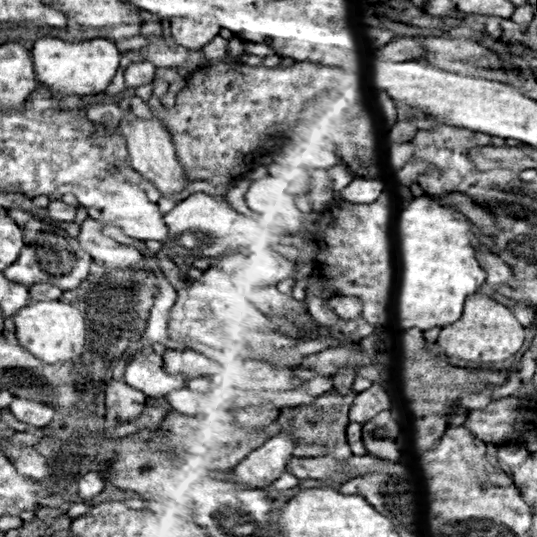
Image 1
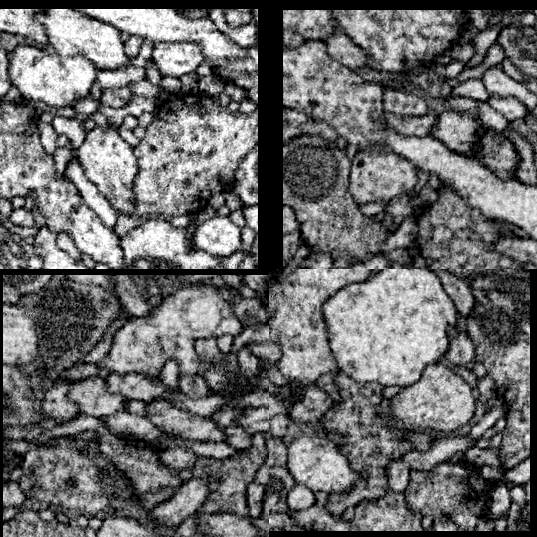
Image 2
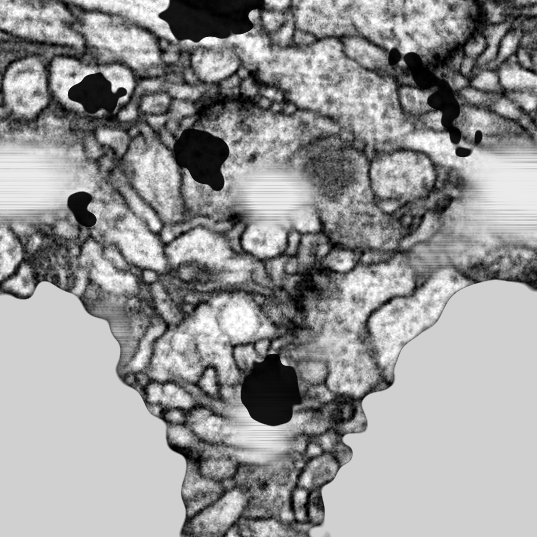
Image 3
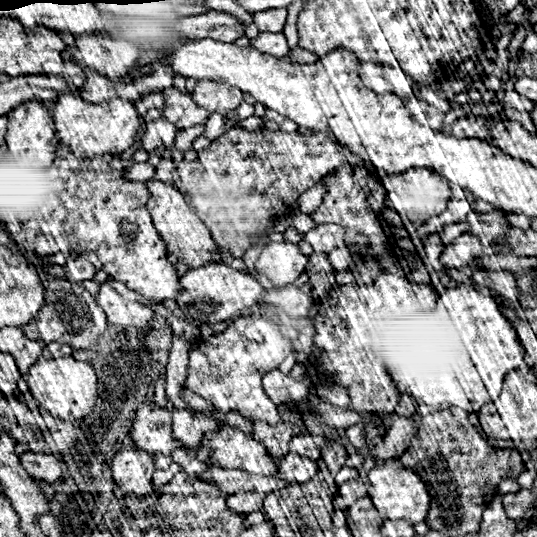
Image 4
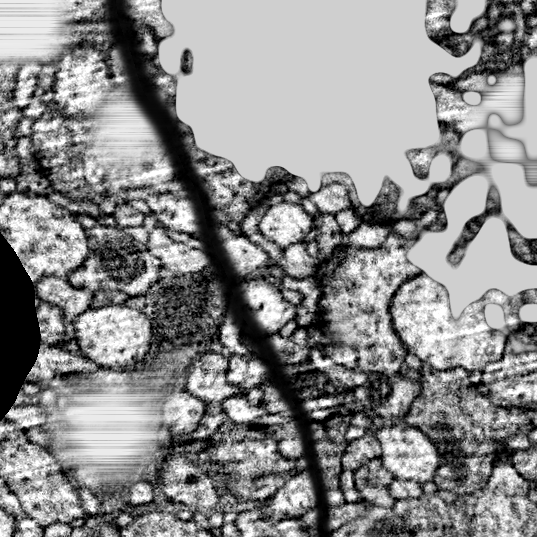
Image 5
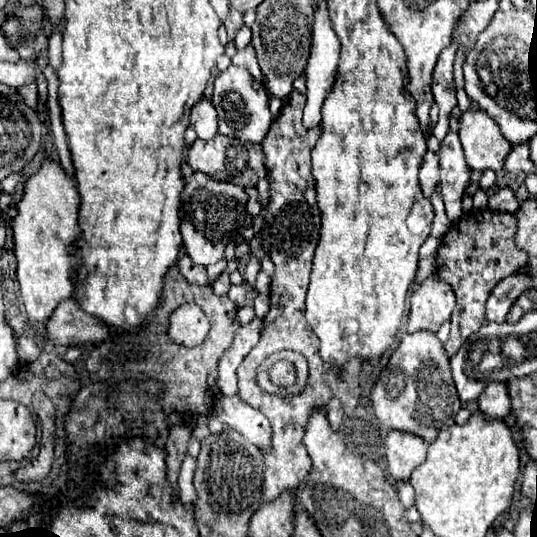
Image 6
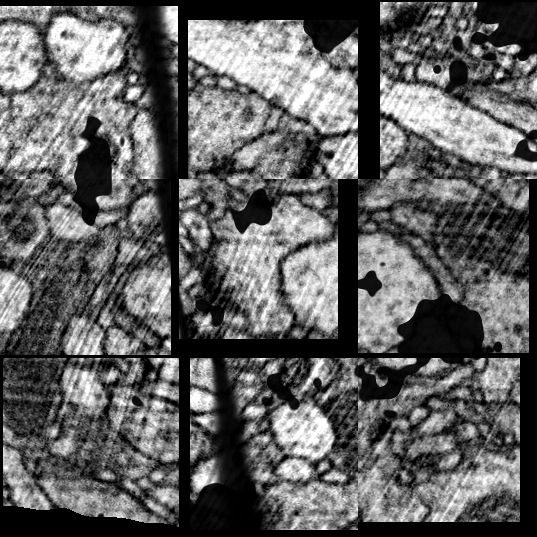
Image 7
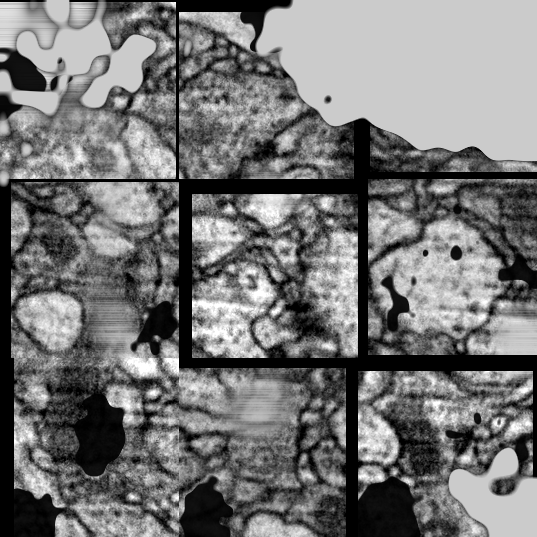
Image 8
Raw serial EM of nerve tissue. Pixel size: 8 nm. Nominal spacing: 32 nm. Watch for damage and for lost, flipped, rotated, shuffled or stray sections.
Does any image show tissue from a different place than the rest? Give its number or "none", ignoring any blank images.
6

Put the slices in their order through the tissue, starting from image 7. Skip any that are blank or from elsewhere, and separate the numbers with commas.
7, 8, 4, 5, 1, 3, 2

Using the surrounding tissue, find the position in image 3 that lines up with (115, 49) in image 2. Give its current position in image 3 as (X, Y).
(154, 56)

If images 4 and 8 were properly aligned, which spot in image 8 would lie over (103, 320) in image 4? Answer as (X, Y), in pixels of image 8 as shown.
(91, 252)

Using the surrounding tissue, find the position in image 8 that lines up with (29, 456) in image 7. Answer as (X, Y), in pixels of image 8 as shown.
(65, 481)

